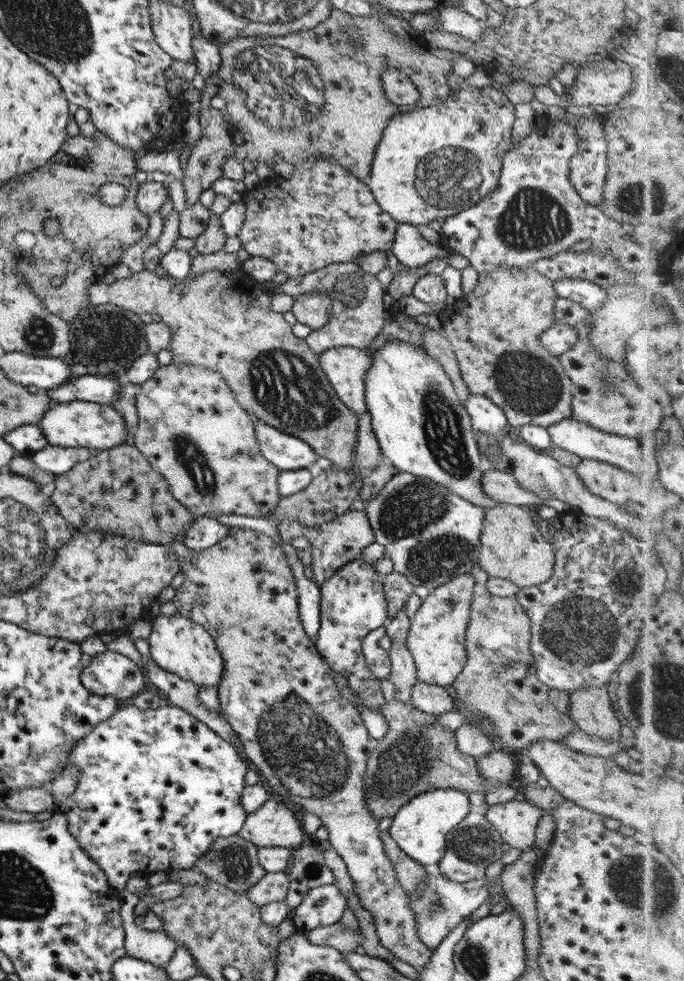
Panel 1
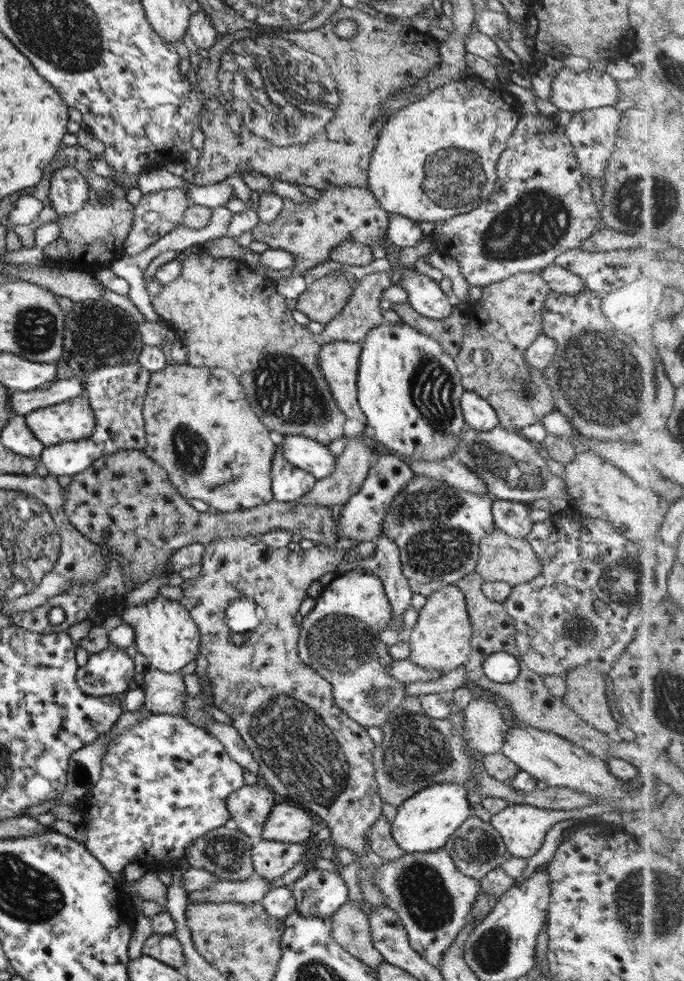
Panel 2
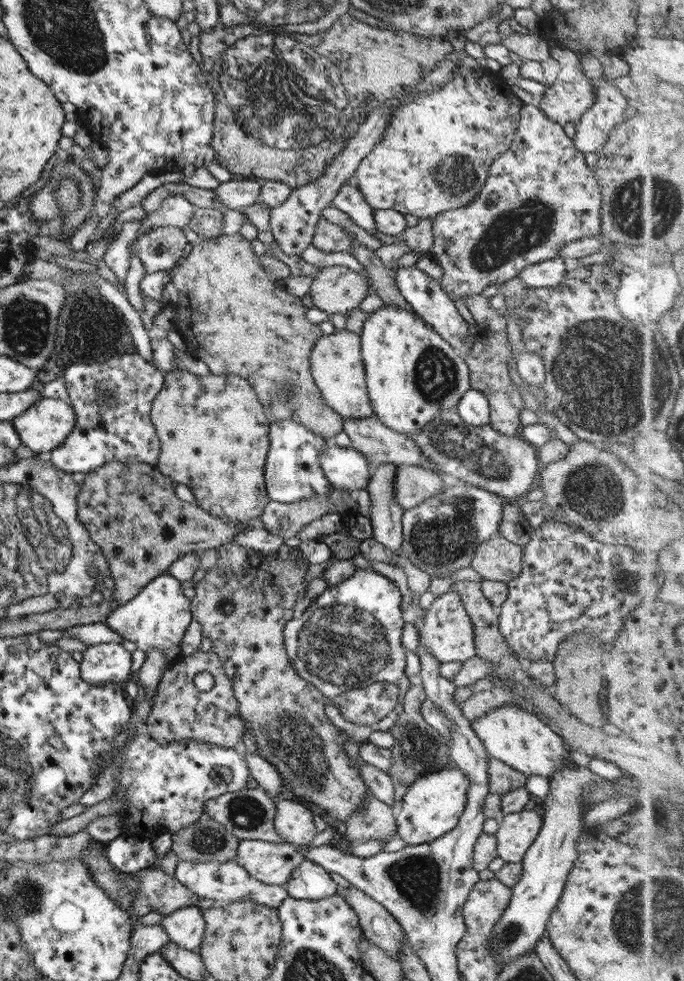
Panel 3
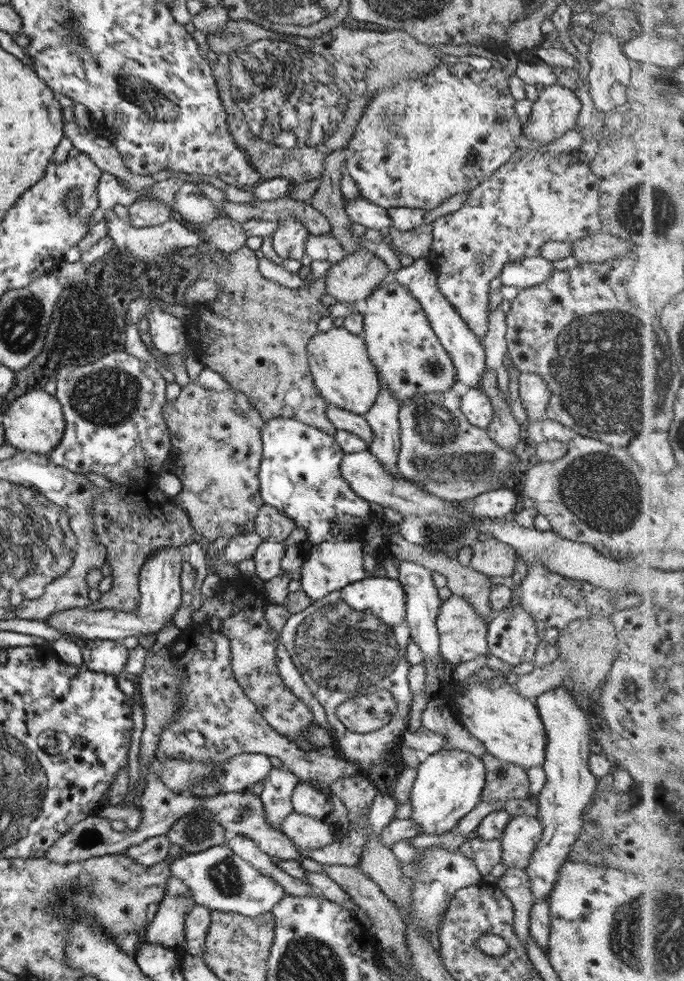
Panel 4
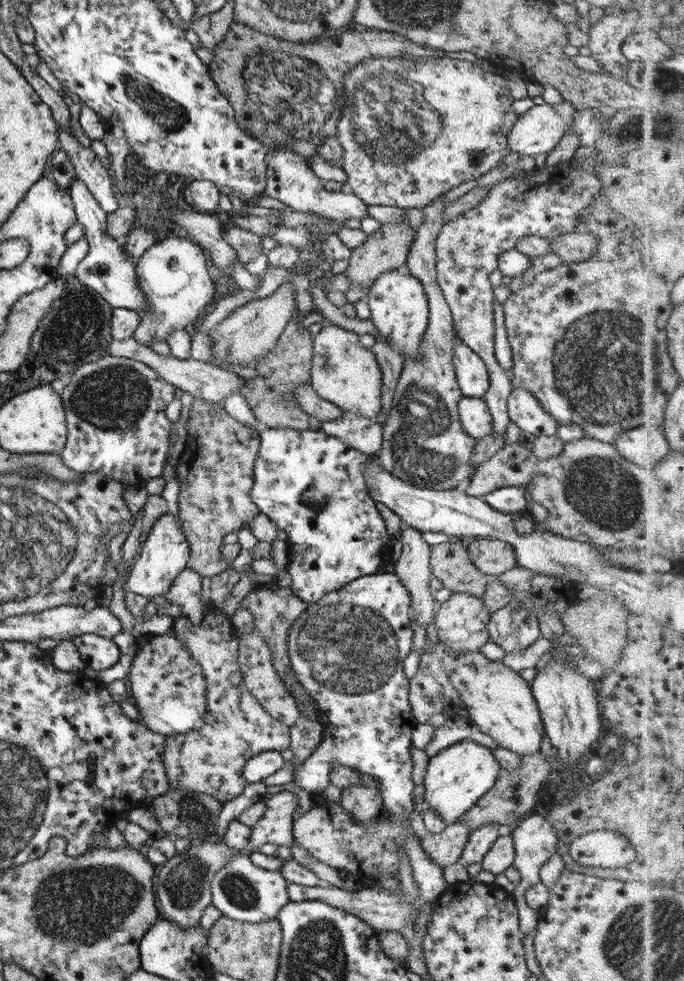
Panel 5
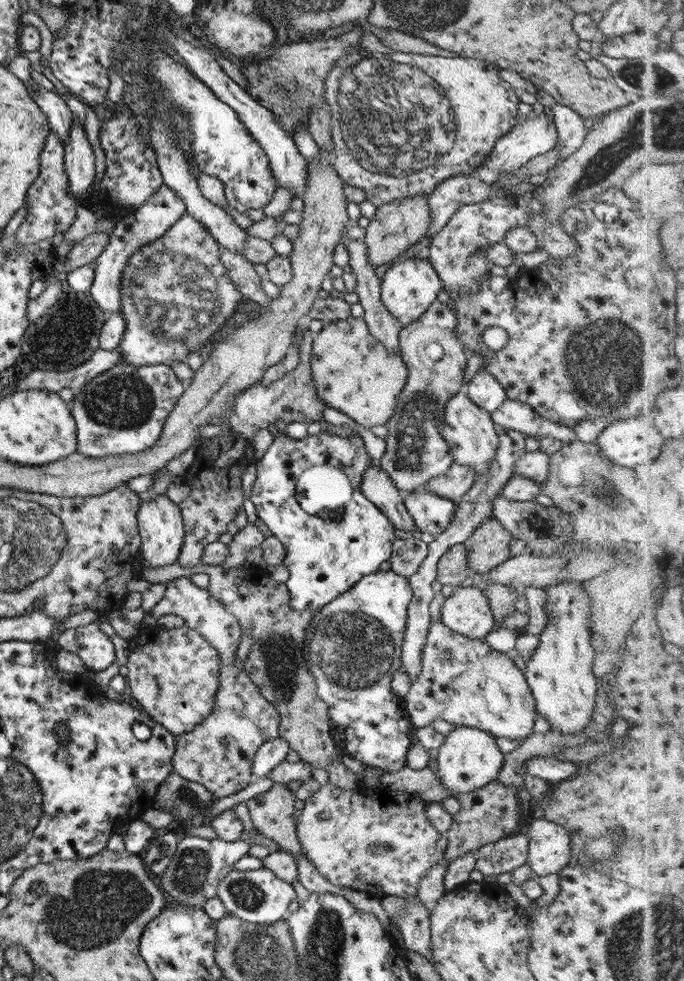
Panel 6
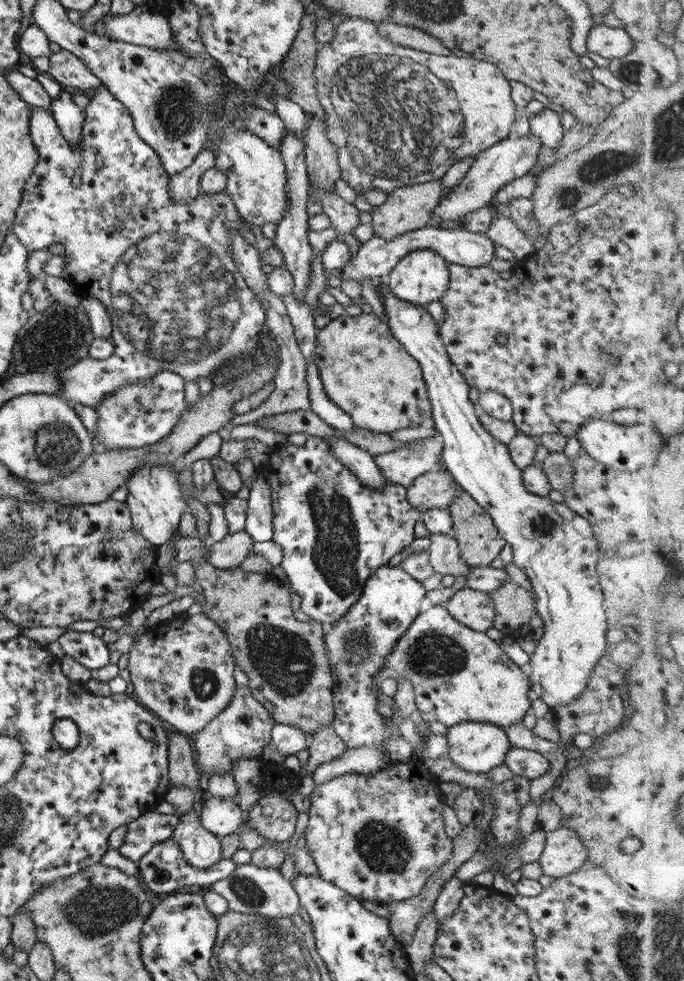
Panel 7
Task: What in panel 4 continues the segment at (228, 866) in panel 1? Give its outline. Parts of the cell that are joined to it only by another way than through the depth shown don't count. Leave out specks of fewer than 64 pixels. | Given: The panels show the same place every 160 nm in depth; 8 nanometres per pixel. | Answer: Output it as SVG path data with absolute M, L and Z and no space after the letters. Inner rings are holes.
M195 809L178 818L164 835L170 844L181 846L182 855L225 843L228 837L207 809Z

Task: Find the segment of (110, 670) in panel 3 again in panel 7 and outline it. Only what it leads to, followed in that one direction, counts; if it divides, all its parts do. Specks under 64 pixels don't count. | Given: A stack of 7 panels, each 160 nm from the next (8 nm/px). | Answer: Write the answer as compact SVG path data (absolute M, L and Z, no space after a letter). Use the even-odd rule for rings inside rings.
M65 631L57 638L63 655L78 662L89 671L103 668L108 662L107 644L92 632Z

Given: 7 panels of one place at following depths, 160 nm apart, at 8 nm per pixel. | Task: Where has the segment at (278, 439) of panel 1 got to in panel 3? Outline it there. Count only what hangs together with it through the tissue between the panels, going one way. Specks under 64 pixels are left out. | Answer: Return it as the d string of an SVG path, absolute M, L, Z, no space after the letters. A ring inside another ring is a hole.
M327 444L320 452L320 467L334 488L356 492L368 486L370 472L365 457L353 447Z

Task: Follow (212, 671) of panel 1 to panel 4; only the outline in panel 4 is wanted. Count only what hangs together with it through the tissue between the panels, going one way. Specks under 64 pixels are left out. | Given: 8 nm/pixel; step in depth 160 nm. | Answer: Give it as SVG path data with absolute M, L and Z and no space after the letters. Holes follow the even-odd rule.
M181 547L157 549L146 558L146 561L143 561L138 572L137 586L140 592L140 603L137 609L131 610L131 612L123 612L107 609L89 611L85 608L71 608L71 610L52 611L51 616L44 622L55 631L88 640L99 639L121 642L129 636L137 639L142 636L149 636L149 634L156 636L158 630L163 627L173 626L171 619L180 605L182 590L179 575L183 562Z

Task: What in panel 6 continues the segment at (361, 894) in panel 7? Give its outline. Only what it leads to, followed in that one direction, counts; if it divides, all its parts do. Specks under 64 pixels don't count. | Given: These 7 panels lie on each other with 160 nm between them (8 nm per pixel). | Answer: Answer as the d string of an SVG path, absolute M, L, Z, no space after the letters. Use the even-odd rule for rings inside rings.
M327 782L304 800L304 807L296 815L296 835L303 854L329 884L360 890L375 898L394 895L402 899L416 894L418 882L428 873L428 868L443 857L446 847L445 833L431 826L424 805L415 795L389 789L383 792L378 785L364 785L353 792Z

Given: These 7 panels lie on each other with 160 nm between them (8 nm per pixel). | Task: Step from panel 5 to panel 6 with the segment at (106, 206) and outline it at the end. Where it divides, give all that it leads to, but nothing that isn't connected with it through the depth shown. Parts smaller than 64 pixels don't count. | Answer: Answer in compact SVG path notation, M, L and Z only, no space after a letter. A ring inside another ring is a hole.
M31 82L26 84L26 89L31 100L43 111L50 130L57 136L61 144L67 140L67 134L71 130L71 111L61 99L60 95L47 91L43 86Z

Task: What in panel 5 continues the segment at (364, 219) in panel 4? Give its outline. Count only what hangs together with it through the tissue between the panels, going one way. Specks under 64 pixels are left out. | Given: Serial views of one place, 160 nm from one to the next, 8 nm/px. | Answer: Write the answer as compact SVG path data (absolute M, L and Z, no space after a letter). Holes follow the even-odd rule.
M273 150L266 160L266 185L263 195L275 199L287 206L288 210L323 215L329 219L343 222L347 218L361 220L367 217L367 206L348 192L331 193L325 191L315 178L305 159L291 150Z

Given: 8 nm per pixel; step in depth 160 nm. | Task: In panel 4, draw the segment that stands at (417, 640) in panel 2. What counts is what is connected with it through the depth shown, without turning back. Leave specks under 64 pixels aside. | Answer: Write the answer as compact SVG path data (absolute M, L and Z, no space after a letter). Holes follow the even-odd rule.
M450 595L442 601L437 610L435 628L438 634L439 653L445 663L457 664L471 661L478 656L485 655L488 650L486 624L483 624L477 611L473 610L464 598Z

